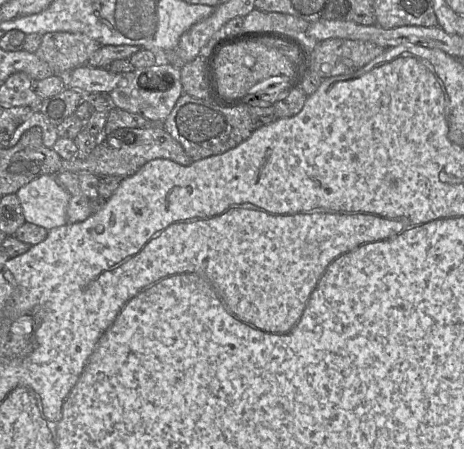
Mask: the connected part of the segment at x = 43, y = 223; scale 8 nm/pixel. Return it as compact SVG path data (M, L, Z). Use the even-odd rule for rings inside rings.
M56 175L40 176L21 187L16 195L25 222L47 231L68 223L66 212L72 196L57 183Z

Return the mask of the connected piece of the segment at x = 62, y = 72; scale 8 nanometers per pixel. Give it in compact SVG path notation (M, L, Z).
M49 32L42 36L39 49L35 52L47 62L68 87L69 74L79 66L86 65L89 58L100 49L100 43L84 34L71 32Z

